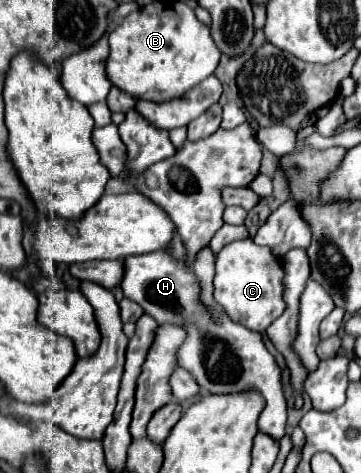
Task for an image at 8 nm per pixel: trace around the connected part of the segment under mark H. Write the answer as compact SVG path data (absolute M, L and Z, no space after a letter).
M166 249L152 255L132 255L124 259L124 267L126 275L122 289L128 299L142 305L158 325L186 325L184 345L180 345L180 351L176 351L178 365L192 373L200 389L210 393L232 393L250 387L258 389L266 399L266 407L258 419L258 429L270 435L274 441L280 441L286 427L286 399L280 385L280 369L264 347L262 335L246 329L240 323L232 323L226 313L212 315L200 299L202 289L194 271L180 259L172 257L172 253Z

